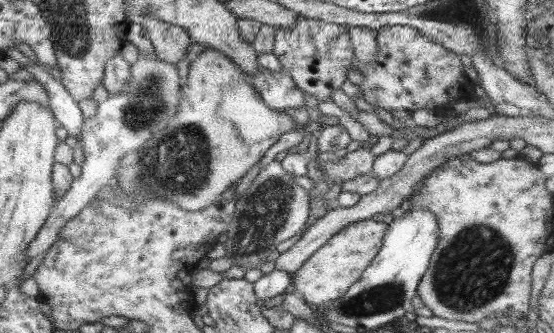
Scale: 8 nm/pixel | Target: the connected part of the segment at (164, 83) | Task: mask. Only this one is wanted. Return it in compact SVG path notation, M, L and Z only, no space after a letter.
M140 53L138 56L137 61L130 65L131 79L122 90L98 103L97 112L93 117L84 118L80 129L80 144L85 156L82 172L71 182L62 197L56 200L45 223L27 246L26 259L30 260L46 253L57 239L63 224L77 213L81 213L81 209L90 204L105 185L113 182L123 157L143 147L156 133L166 133L169 122L176 116L181 97L178 67L158 58L147 59Z

